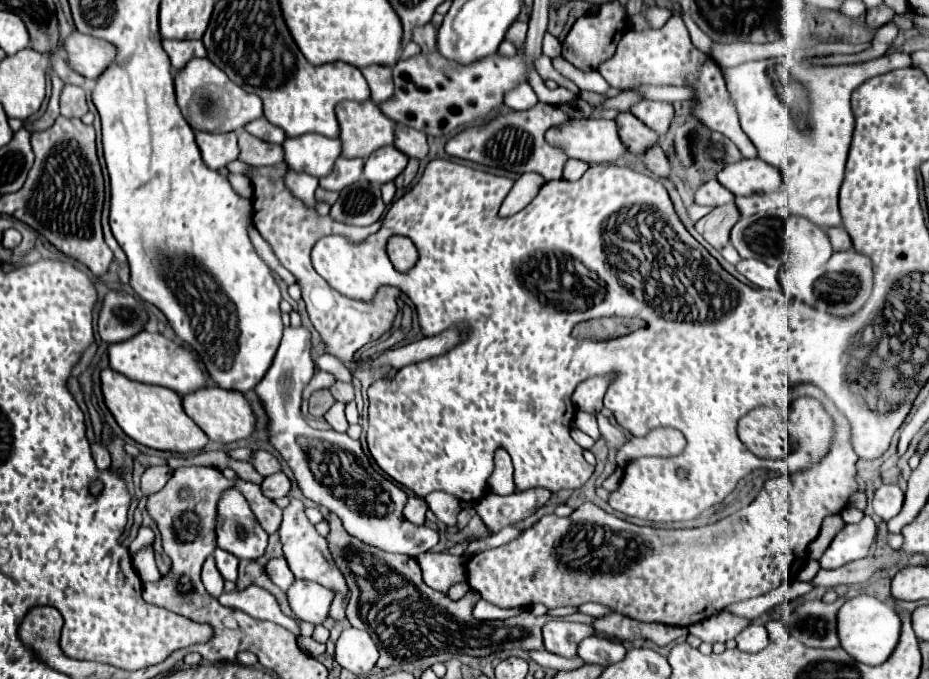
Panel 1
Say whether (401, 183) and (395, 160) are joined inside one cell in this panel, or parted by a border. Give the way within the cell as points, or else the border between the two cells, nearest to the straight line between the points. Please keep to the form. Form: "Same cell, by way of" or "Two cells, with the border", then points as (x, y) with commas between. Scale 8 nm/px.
Two cells, with the border (394, 182), (396, 177), (406, 169), (409, 158)

